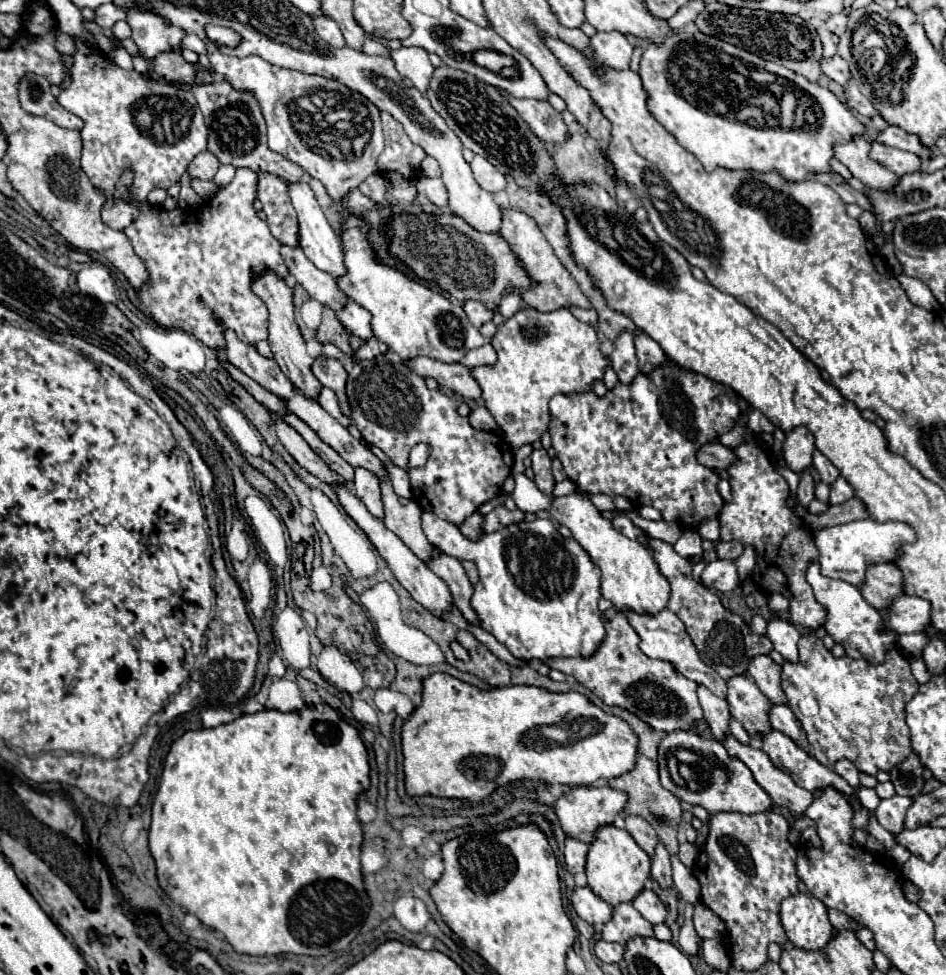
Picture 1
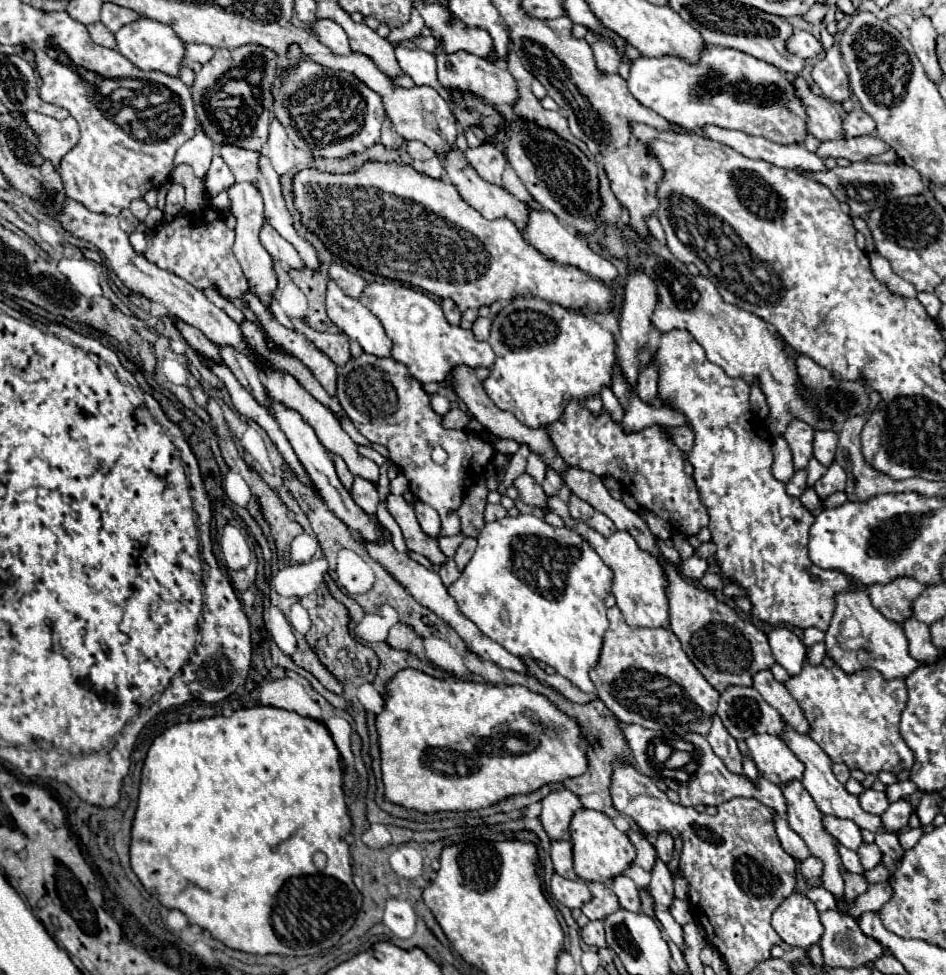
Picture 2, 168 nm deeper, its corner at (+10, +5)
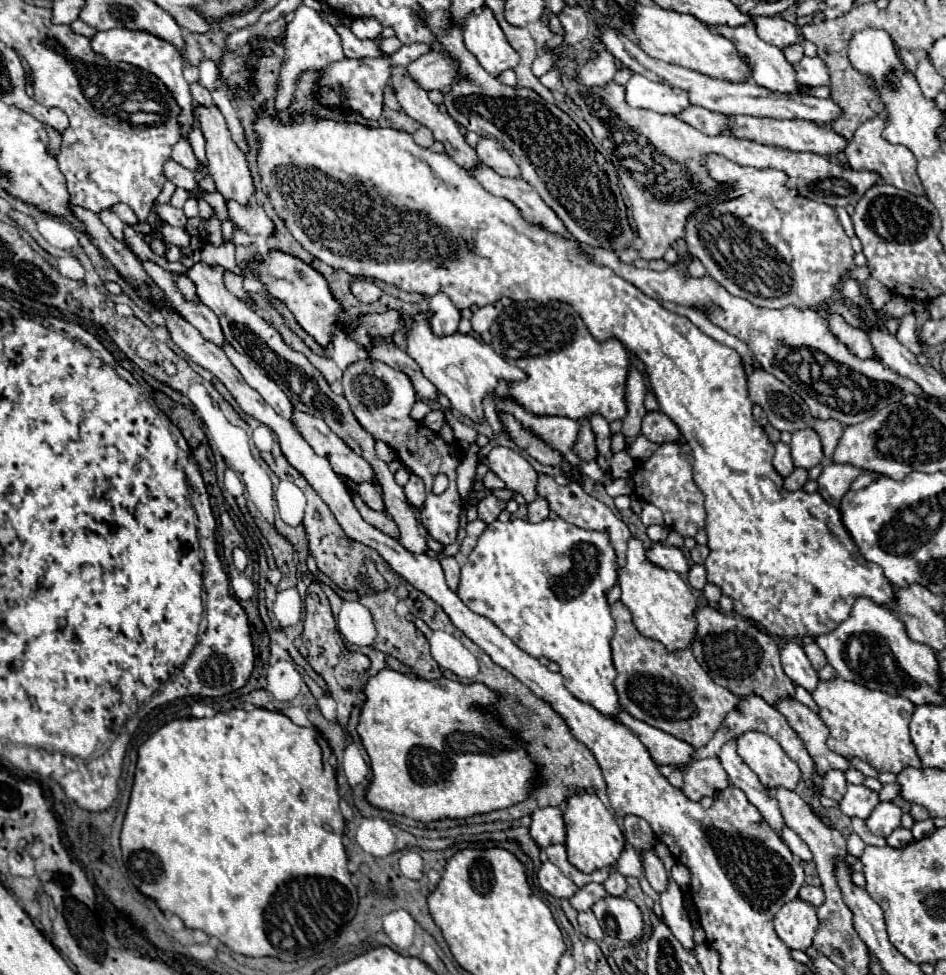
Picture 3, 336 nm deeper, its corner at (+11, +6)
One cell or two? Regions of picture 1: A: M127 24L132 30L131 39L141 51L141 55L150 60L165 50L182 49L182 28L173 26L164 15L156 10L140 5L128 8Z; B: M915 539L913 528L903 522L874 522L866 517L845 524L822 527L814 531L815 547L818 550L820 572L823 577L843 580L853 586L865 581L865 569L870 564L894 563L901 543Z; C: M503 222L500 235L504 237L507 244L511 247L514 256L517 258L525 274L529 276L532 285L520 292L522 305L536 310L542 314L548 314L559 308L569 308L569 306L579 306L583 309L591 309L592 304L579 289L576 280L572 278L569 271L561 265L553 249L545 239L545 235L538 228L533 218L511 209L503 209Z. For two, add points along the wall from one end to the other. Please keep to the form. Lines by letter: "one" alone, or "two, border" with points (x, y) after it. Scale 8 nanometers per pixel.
A: one
B: one
C: one

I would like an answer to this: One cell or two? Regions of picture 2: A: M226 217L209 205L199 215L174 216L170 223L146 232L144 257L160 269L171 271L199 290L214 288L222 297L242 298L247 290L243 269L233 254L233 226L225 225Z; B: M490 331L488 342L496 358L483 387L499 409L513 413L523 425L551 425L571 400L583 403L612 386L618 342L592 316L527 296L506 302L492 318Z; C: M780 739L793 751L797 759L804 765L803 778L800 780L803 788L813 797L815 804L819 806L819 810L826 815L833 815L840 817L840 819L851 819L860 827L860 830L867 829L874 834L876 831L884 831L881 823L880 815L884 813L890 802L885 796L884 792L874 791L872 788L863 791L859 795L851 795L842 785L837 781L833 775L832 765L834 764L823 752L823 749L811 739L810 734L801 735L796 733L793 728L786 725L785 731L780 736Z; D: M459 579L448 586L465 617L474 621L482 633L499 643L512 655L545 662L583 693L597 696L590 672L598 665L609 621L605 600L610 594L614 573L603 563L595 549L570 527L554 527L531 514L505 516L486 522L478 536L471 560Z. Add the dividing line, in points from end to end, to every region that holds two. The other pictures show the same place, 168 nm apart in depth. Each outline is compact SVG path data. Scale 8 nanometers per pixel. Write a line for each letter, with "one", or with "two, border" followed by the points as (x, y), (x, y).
A: one
B: one
C: two, border (856, 796), (858, 805), (864, 811), (871, 815), (879, 816)
D: one

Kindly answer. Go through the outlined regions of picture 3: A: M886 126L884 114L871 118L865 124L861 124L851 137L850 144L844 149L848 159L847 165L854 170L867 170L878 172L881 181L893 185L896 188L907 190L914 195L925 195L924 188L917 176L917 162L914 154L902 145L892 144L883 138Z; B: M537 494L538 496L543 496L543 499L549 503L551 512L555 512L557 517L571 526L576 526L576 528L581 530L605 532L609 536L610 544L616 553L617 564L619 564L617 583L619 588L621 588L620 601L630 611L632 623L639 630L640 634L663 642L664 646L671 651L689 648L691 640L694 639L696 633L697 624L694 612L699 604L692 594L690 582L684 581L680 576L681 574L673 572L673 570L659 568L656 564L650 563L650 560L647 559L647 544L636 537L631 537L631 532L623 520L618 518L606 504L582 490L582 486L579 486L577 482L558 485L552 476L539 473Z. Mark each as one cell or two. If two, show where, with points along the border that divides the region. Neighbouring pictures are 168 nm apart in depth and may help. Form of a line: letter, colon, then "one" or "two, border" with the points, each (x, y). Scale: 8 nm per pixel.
A: one
B: two, border (631, 537), (626, 543), (624, 562), (621, 567)

